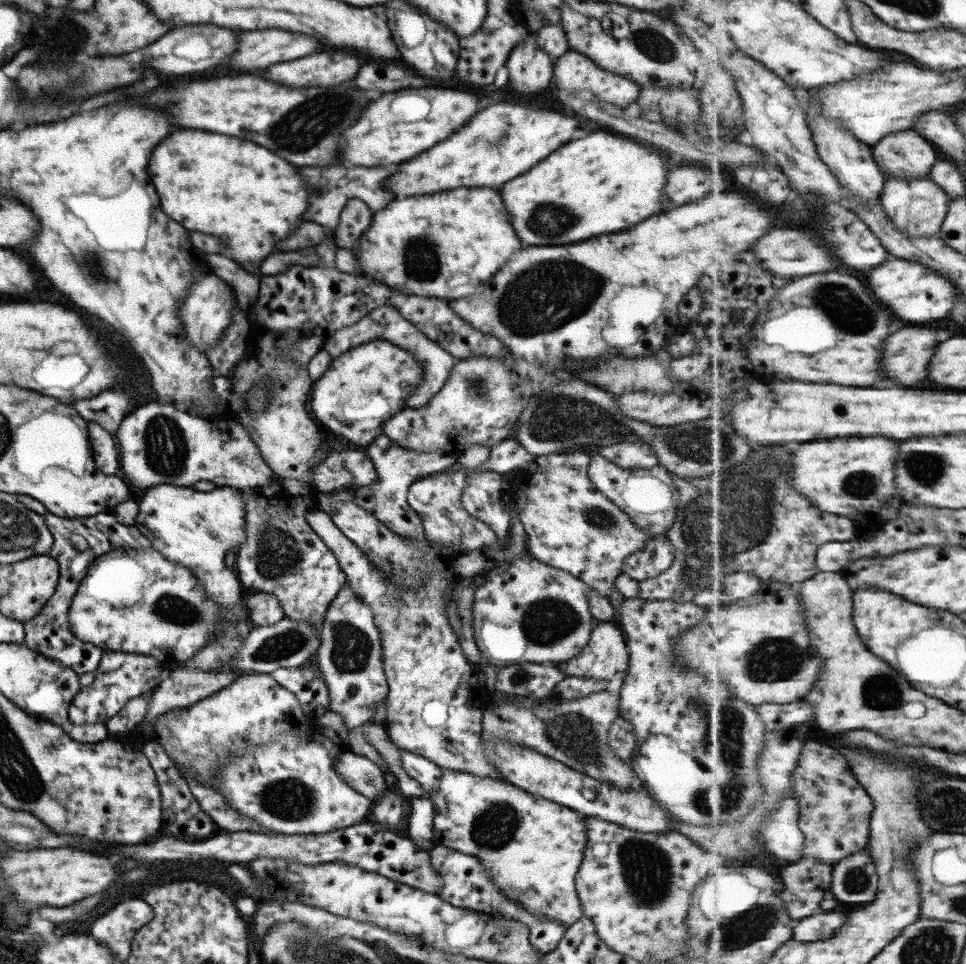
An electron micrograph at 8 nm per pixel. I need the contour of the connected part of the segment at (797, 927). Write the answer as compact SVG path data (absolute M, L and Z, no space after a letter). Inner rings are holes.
M824 912L804 919L796 920L794 924L794 939L801 942L815 942L834 938L837 929L846 921L847 912Z

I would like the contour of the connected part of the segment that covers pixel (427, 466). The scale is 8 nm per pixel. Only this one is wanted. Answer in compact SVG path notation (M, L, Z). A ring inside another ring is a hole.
M385 435L376 436L365 445L365 448L366 455L374 466L376 481L352 490L352 501L359 508L374 516L391 532L399 536L406 536L406 538L424 538L421 519L406 501L408 486L420 477L445 471L451 463L457 462L457 456L447 456L438 452L438 450L417 452L408 448L401 448Z

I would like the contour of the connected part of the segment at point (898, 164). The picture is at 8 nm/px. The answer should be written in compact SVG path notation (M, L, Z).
M914 128L889 133L873 146L873 153L886 176L929 176L937 162L937 146Z

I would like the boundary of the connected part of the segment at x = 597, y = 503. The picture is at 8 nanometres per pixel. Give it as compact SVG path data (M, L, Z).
M579 451L535 456L527 466L527 476L523 476L519 482L519 490L513 498L515 509L511 509L511 512L522 524L526 534L526 550L534 559L574 575L607 598L614 590L615 577L622 573L622 560L638 552L652 536L637 528L618 506L607 500L589 482L586 475L589 459L590 456Z

